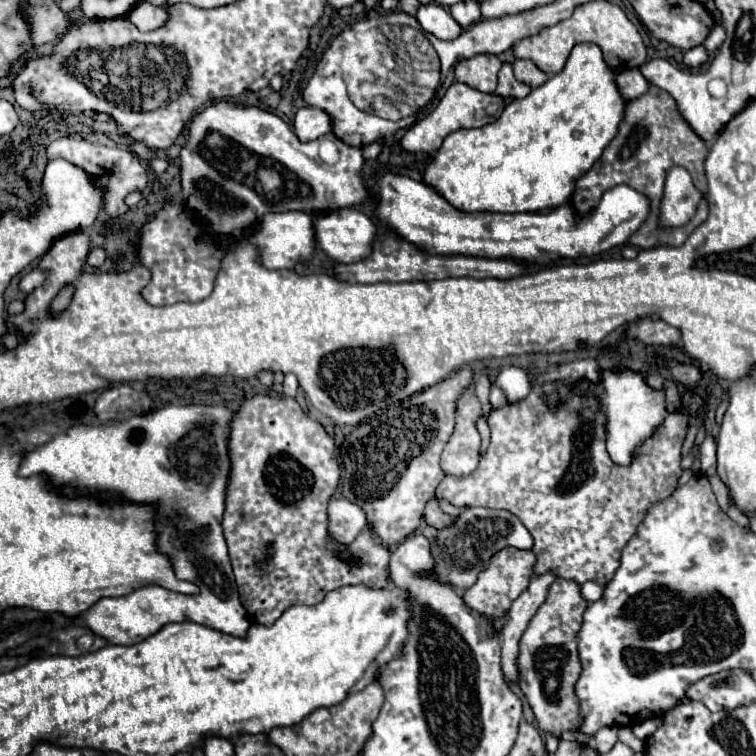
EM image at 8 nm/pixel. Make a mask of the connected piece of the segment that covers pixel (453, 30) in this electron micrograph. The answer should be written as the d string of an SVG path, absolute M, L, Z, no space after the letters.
M440 4L420 6L416 18L418 18L420 26L422 26L426 32L434 34L434 36L440 38L440 40L452 40L452 38L456 38L456 36L462 32L460 24L458 24L458 22L452 18L452 14L450 14L444 6L440 6Z

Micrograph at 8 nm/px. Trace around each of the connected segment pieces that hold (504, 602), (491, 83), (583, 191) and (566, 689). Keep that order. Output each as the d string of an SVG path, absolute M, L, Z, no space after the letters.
M506 546L506 548L498 550L498 552L494 552L490 562L488 562L488 566L486 566L486 570L482 570L478 574L476 584L464 592L464 602L472 610L484 614L486 618L496 620L494 626L500 630L502 628L502 624L500 624L502 620L500 618L506 614L510 604L526 590L526 586L530 582L530 576L532 576L534 562L536 562L536 556L534 556L532 550L520 550L520 548Z
M478 54L476 58L458 62L454 76L458 82L468 84L470 88L492 94L496 90L496 74L498 74L500 66L502 66L502 62L496 56Z
M650 82L646 94L626 102L624 118L618 126L616 138L608 144L602 158L576 182L572 206L580 216L584 216L598 206L604 190L610 190L612 186L618 184L628 184L652 200L652 214L646 220L646 224L642 224L640 230L630 236L630 244L636 246L638 250L652 248L656 244L682 246L684 240L692 234L692 230L696 230L696 226L700 226L708 218L708 204L706 200L698 204L692 222L686 222L684 226L676 228L668 226L668 230L656 230L656 226L660 226L660 198L664 198L664 178L672 166L684 166L692 174L694 186L706 190L706 176L704 176L706 154L708 154L706 144L680 116L674 98Z
M556 578L556 582L552 582L552 590L548 590L546 602L534 614L520 640L518 686L536 714L538 728L556 738L562 738L562 732L576 730L582 724L580 700L576 698L574 686L582 674L582 664L578 658L578 632L586 608L588 602L580 594L580 584L568 582L566 578Z

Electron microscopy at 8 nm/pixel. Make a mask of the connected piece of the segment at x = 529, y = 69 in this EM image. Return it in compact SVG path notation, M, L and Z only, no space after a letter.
M516 60L514 62L514 74L520 82L528 84L530 88L536 88L548 80L548 76L530 60Z

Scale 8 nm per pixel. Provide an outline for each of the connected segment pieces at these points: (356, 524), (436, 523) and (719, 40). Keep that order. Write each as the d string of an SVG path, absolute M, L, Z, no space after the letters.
M332 498L328 504L328 536L336 538L336 542L346 544L354 542L354 538L366 526L366 514L360 506L352 504L346 498Z
M426 506L426 510L424 510L424 520L426 520L428 526L434 526L434 528L442 530L444 526L452 526L452 522L456 522L458 518L442 512L442 508L438 508L438 506Z
M716 25L707 36L703 45L706 50L711 54L716 51L724 42L726 34L722 26Z

